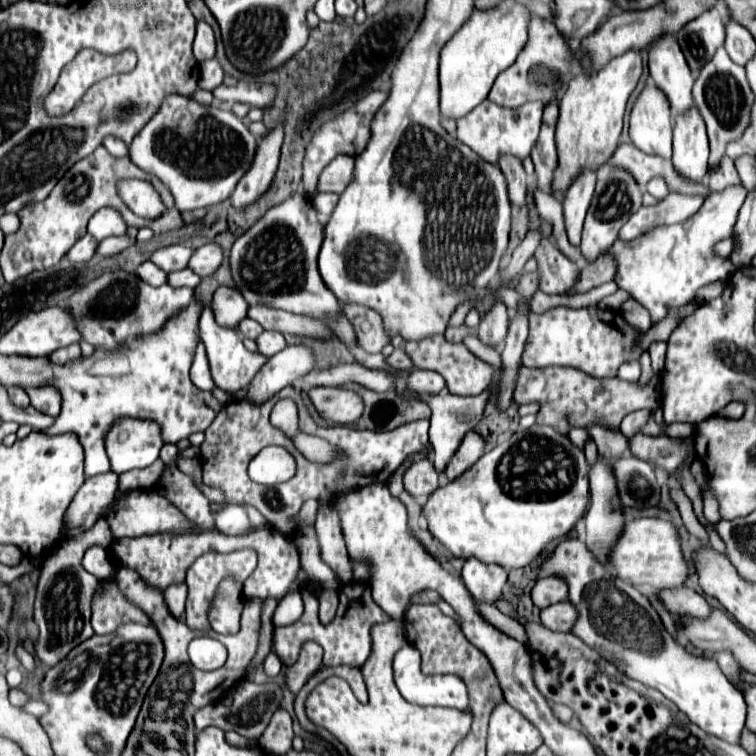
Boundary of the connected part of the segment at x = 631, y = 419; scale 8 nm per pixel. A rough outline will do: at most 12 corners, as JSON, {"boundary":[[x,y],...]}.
{"boundary":[[649,409],[625,415],[619,425],[627,439],[641,433],[641,427],[649,421]]}

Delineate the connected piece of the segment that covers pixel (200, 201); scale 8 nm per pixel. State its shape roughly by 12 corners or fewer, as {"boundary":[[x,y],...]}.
{"boundary":[[167,95],[129,157],[183,213],[225,201],[257,145],[233,111]]}

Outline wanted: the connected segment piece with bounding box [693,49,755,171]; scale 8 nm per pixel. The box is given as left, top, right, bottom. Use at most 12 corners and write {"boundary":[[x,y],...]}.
{"boundary":[[719,49],[693,85],[709,167],[751,123],[745,67]]}

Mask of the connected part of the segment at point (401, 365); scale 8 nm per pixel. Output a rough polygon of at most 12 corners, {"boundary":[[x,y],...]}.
{"boundary":[[397,347],[389,365],[403,369],[407,373],[415,369],[409,355],[403,353],[403,347]]}

